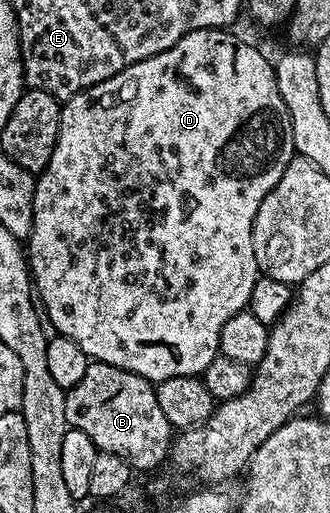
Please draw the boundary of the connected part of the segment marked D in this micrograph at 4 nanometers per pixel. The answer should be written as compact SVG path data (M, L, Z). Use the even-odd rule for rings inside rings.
M219 28L195 30L191 34L179 38L179 42L175 42L175 46L171 46L143 62L135 62L123 69L119 74L115 74L95 86L85 88L82 92L76 92L72 98L64 101L61 109L61 125L55 142L55 150L51 154L51 162L47 162L45 169L36 177L33 225L27 241L27 259L31 280L35 285L35 292L39 297L39 304L44 315L47 320L47 315L49 315L50 322L57 327L56 331L62 336L71 338L71 342L75 342L89 355L90 361L98 360L99 362L107 362L111 366L119 366L123 370L131 370L151 382L166 380L167 378L179 378L180 376L200 376L201 373L207 370L211 358L219 355L219 334L223 330L223 322L227 322L227 318L235 318L235 314L246 311L251 298L251 290L255 290L255 282L259 275L257 259L255 258L255 246L253 245L255 214L259 214L259 206L263 202L263 198L267 198L267 194L273 189L275 182L279 182L279 178L283 178L283 170L287 170L289 163L295 159L291 118L287 106L283 106L283 97L280 96L279 86L275 82L274 65L259 49L252 48L251 45L244 44L241 40L236 40L231 33L232 31Z

